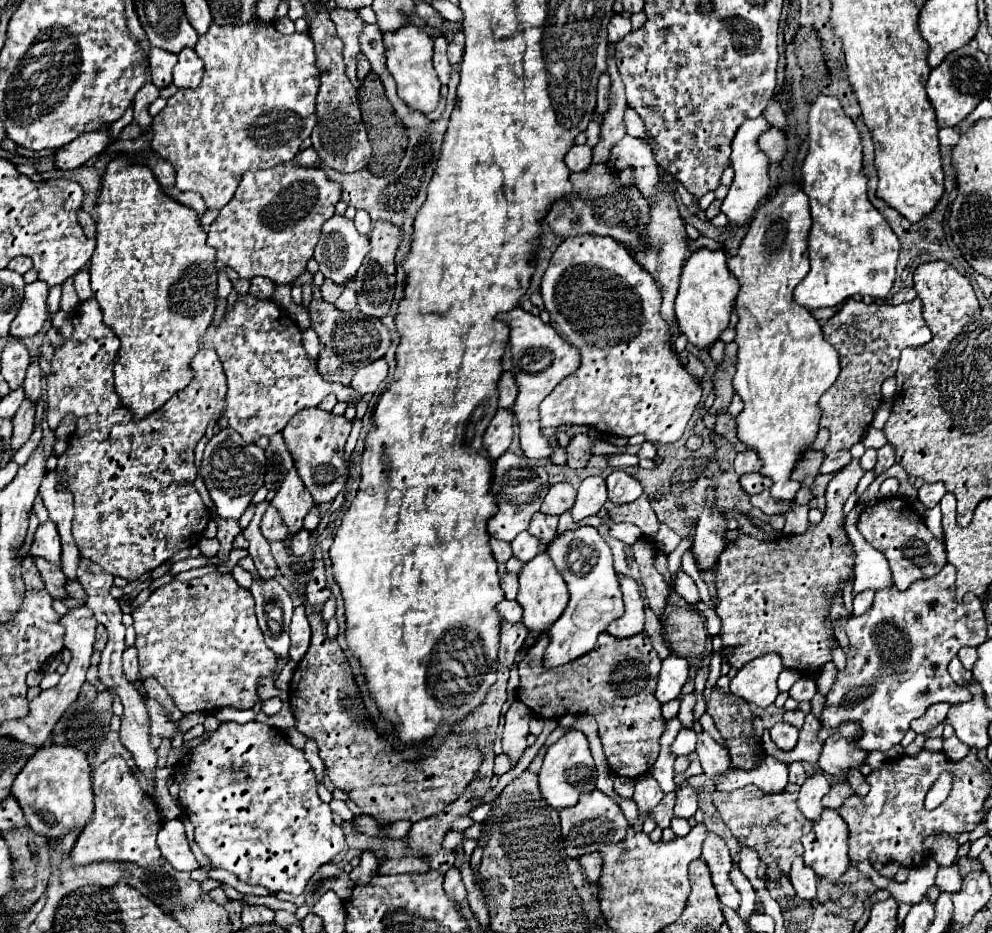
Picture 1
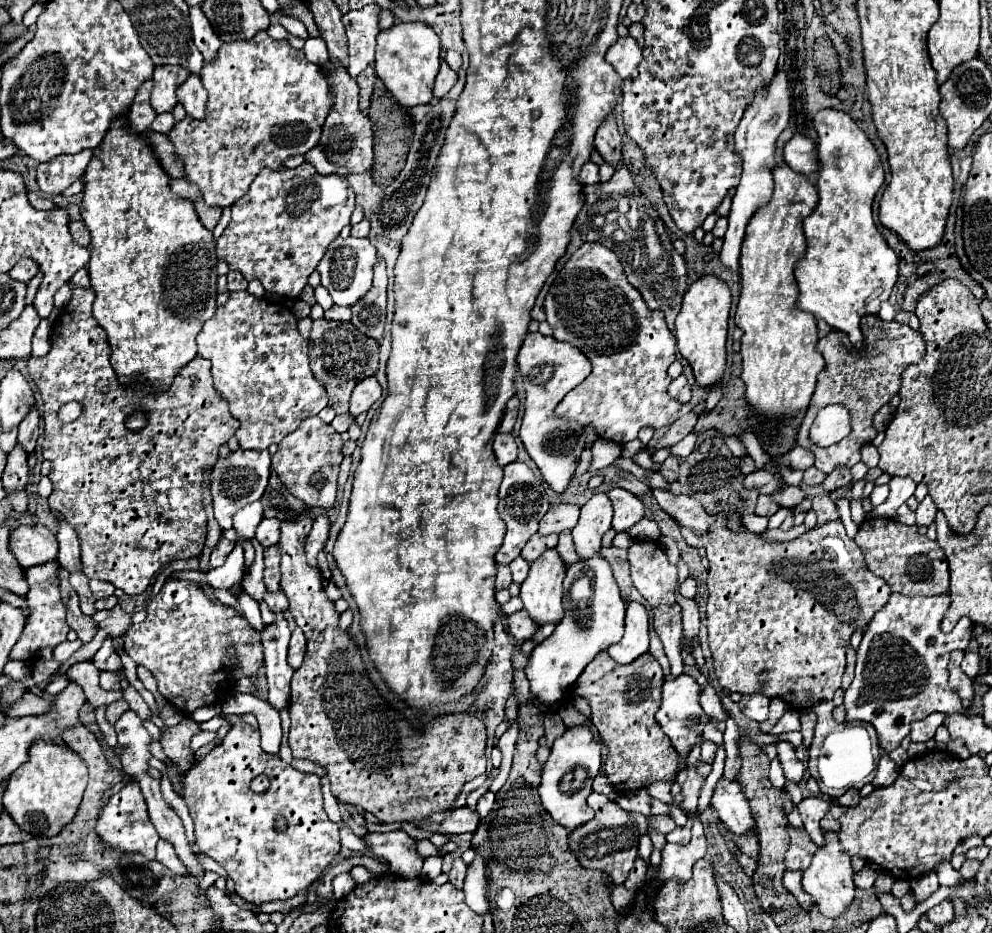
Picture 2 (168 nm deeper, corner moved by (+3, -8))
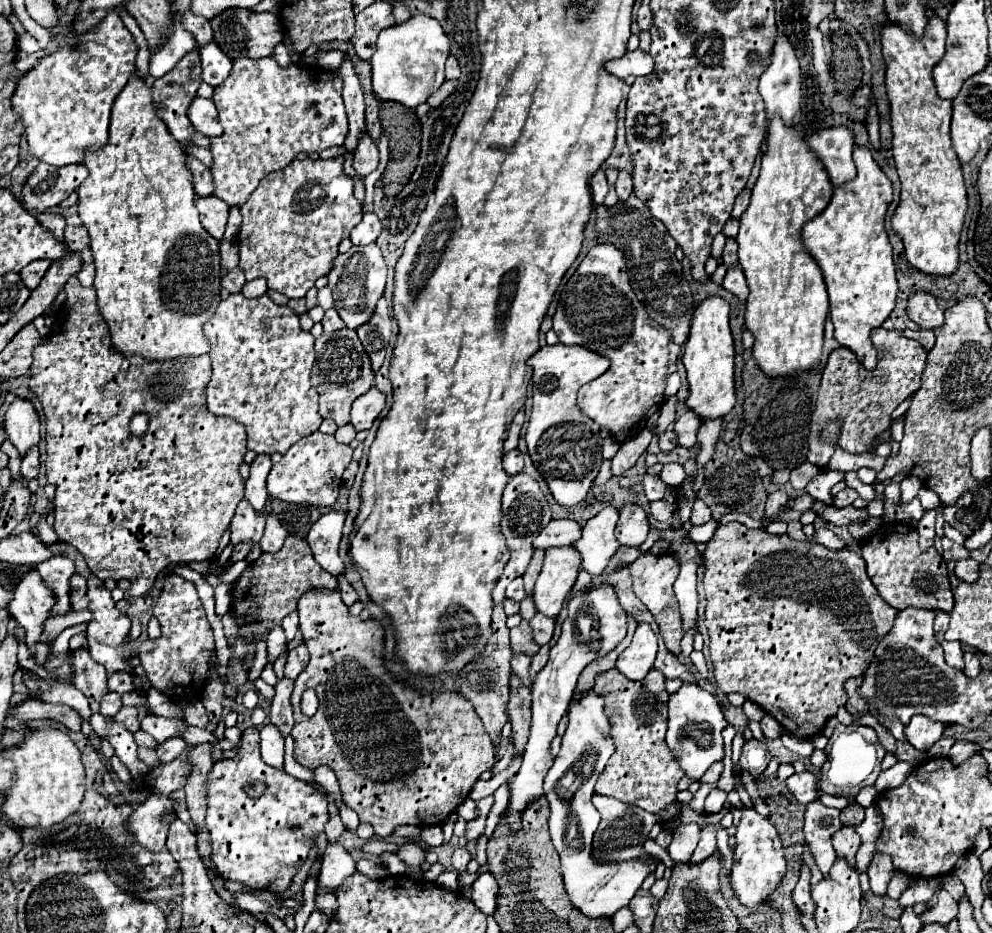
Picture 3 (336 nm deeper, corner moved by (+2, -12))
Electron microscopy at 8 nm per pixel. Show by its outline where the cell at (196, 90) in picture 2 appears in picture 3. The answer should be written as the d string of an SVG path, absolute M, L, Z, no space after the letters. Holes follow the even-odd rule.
M196 97L188 109L188 119L194 125L194 129L206 137L220 137L222 125L218 121L218 109L214 107L212 99Z

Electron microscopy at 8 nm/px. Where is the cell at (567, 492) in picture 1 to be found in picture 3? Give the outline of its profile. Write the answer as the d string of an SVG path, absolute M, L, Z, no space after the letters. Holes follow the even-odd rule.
M552 519L544 531L534 539L534 549L550 549L562 545L574 545L580 539L580 525L570 519Z

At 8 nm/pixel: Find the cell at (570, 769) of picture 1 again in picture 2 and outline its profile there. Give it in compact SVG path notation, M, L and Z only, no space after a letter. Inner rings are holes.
M571 727L555 739L551 755L543 765L539 797L547 813L565 829L573 829L593 817L593 809L587 805L587 795L591 793L591 783L601 765L599 743L593 741L593 735L587 727Z

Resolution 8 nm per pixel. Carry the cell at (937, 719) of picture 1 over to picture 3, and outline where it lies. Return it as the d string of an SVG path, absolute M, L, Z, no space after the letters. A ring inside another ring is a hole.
M914 715L914 719L906 725L906 741L912 743L918 751L928 751L944 733L944 723L926 719L924 715Z

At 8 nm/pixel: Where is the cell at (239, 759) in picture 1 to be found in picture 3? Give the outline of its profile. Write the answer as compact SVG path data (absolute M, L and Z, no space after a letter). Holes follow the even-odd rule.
M246 729L242 733L242 749L234 759L224 759L216 763L208 775L208 813L206 825L212 837L212 861L216 863L218 873L228 881L240 881L254 889L266 889L272 893L282 893L290 887L292 877L298 867L304 863L314 837L324 831L328 823L328 801L326 795L316 793L308 783L290 777L288 773L266 765L260 757L260 735L258 729ZM248 781L262 781L266 791L262 797L248 797L244 785Z

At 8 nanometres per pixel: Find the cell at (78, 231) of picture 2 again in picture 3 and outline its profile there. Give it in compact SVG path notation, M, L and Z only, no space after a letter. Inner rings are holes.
M66 225L64 241L72 253L82 253L88 247L88 231L82 225Z

